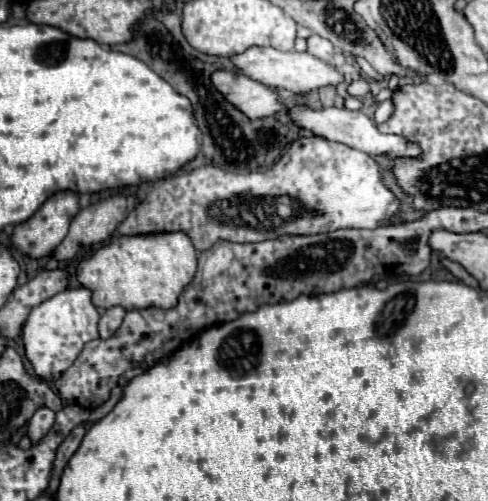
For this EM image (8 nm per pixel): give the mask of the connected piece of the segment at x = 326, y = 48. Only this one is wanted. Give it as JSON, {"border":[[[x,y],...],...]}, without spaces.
{"border":[[[312,34],[308,38],[308,54],[324,60],[324,62],[332,62],[332,56],[334,56],[334,46],[330,40],[318,36],[318,34]]]}

